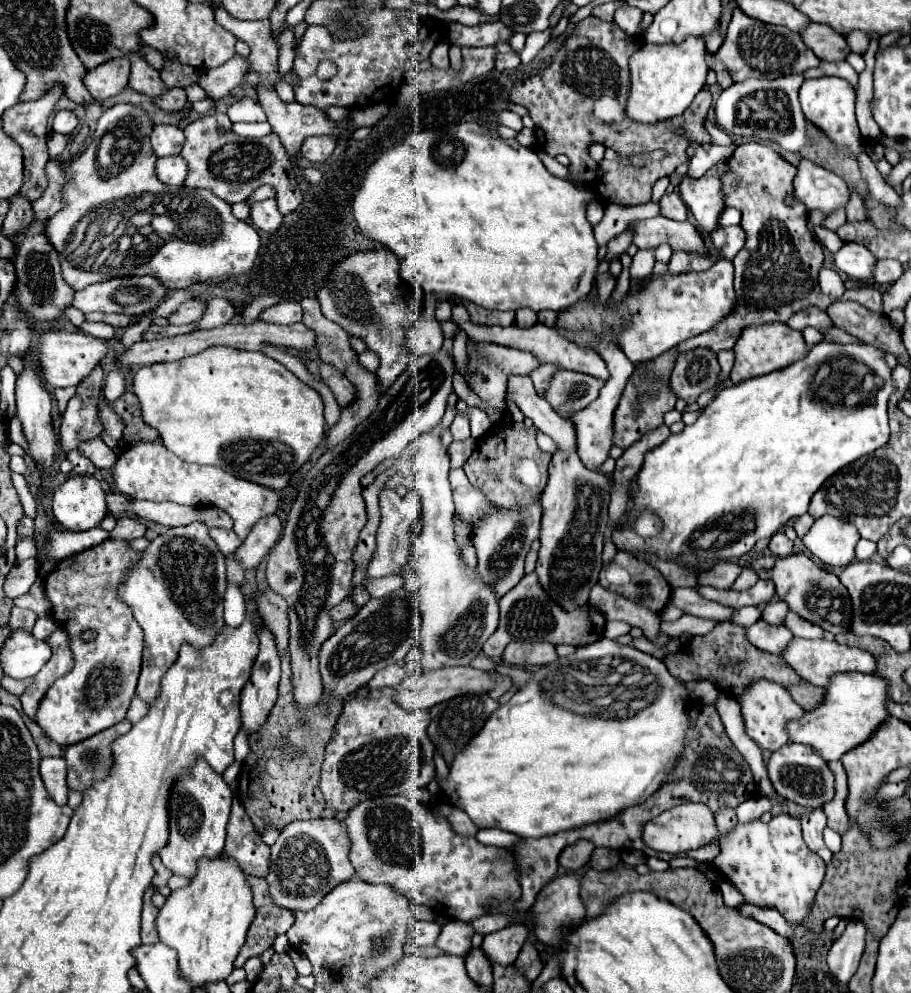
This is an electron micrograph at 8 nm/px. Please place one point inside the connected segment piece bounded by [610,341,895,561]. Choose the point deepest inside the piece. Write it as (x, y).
(759, 450)

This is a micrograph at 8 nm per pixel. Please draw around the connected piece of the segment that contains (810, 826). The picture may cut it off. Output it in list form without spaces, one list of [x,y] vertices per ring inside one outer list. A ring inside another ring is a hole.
[[[812,809],[812,811],[804,813],[800,819],[802,819],[802,831],[804,831],[806,845],[828,863],[832,859],[832,851],[824,845],[824,839],[822,839],[822,831],[826,827],[824,811],[822,809]]]

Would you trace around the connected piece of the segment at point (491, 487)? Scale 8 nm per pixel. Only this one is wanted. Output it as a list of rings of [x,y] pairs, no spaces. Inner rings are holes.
[[[508,403],[500,425],[492,425],[492,429],[478,439],[478,447],[464,463],[464,471],[472,485],[488,495],[488,501],[492,501],[496,507],[520,509],[540,499],[548,481],[548,465],[552,455],[544,453],[536,445],[536,431],[536,427],[524,429],[520,409],[514,403]]]

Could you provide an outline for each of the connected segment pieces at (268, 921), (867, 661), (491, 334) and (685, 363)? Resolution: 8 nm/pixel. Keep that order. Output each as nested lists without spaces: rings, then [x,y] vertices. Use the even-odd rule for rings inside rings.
[[[248,875],[248,883],[254,893],[254,905],[256,905],[256,919],[248,929],[248,937],[244,947],[240,949],[234,967],[242,967],[250,957],[260,957],[266,949],[272,947],[276,935],[286,933],[292,923],[294,915],[288,909],[280,909],[270,897],[268,897],[268,883],[266,879],[258,879]]]
[[[794,639],[786,651],[782,653],[782,657],[792,665],[792,669],[806,679],[808,683],[816,685],[816,687],[828,687],[830,677],[836,673],[850,673],[850,671],[858,671],[858,673],[874,673],[878,669],[874,655],[870,655],[864,649],[858,647],[846,647],[840,645],[836,641],[826,641],[826,639]]]
[[[454,305],[452,307],[452,321],[456,325],[460,325],[468,337],[472,337],[474,341],[480,341],[480,343],[496,343],[496,345],[504,345],[504,347],[514,347],[514,349],[524,349],[524,351],[530,351],[532,355],[536,355],[542,363],[554,363],[562,369],[570,369],[570,371],[580,371],[580,373],[588,373],[592,377],[598,377],[598,379],[610,379],[610,373],[606,369],[606,363],[600,355],[596,353],[590,353],[590,349],[584,349],[584,347],[578,347],[576,343],[572,341],[566,341],[562,339],[556,329],[550,329],[542,323],[536,323],[534,327],[530,329],[518,329],[516,325],[510,325],[510,327],[498,327],[498,325],[476,325],[470,321],[470,315],[468,311],[462,307],[462,305]]]
[[[694,349],[676,357],[670,377],[672,391],[688,405],[694,403],[704,391],[720,385],[720,365],[716,353],[710,349]]]

